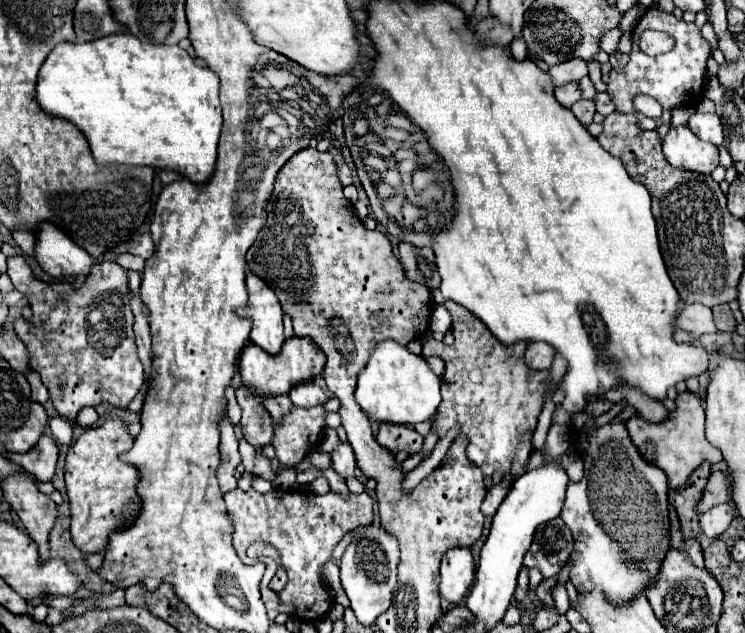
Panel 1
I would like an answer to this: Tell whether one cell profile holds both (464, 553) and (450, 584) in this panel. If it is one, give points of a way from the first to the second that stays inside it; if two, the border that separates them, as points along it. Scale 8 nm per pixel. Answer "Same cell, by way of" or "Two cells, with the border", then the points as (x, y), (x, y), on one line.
Same cell, by way of (455, 569)

